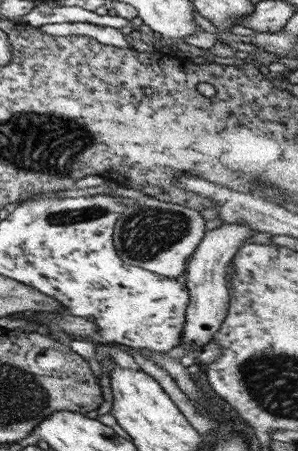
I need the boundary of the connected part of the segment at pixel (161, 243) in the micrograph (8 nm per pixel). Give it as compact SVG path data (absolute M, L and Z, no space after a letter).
M141 197L125 205L119 219L115 220L114 247L127 265L175 279L185 274L190 258L205 237L205 222L203 216L189 206Z

